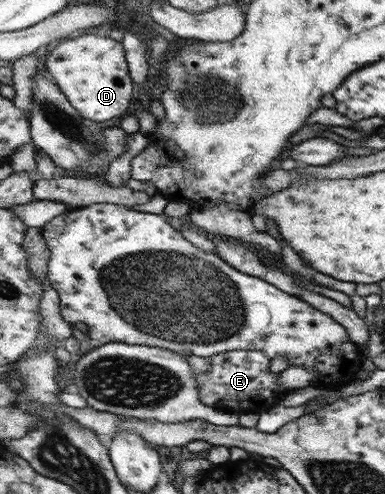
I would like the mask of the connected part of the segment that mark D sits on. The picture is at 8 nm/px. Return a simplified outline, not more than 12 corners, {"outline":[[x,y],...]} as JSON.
{"outline":[[87,32],[59,44],[47,71],[83,118],[127,112],[121,42]]}

